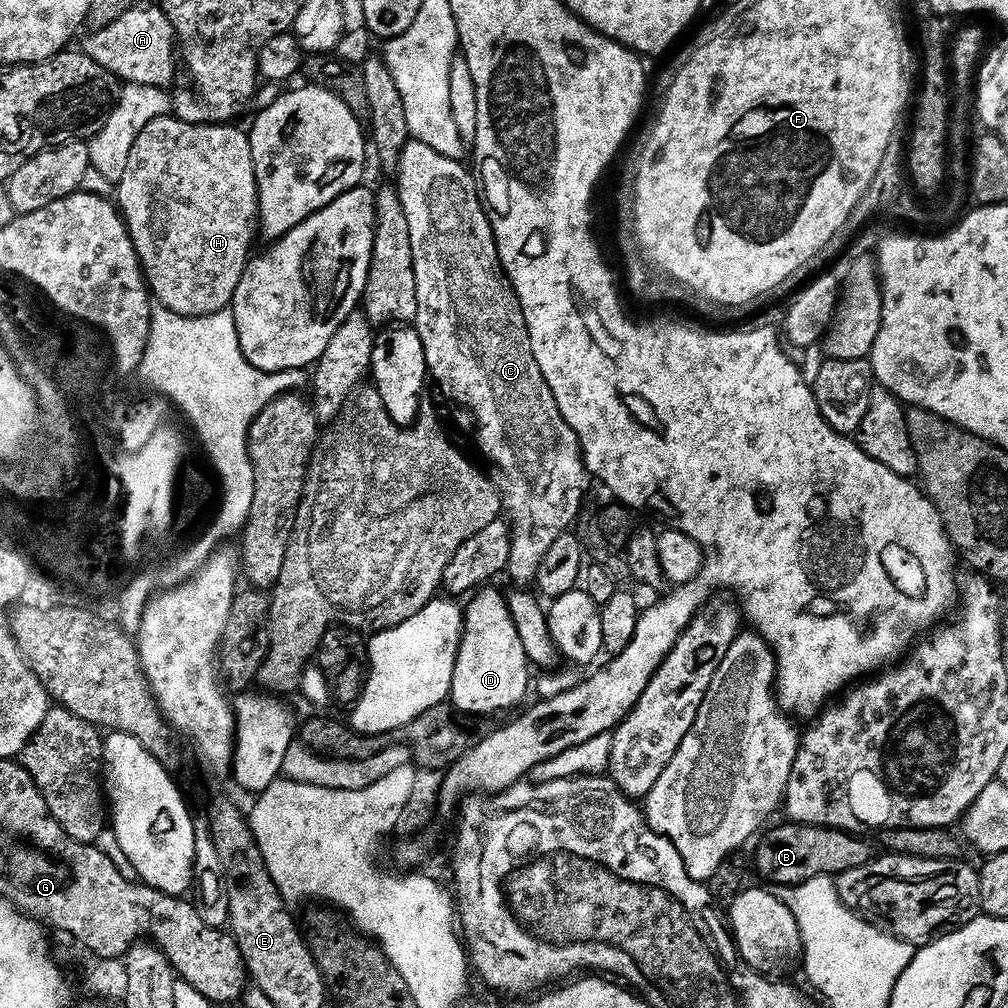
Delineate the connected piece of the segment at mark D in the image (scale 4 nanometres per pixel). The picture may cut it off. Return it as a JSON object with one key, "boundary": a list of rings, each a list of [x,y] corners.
{"boundary":[[[488,586],[477,591],[468,602],[468,608],[466,604],[463,609],[464,636],[460,639],[454,666],[450,703],[468,718],[492,718],[488,716],[495,712],[519,709],[528,692],[530,665],[526,650],[522,650],[522,638],[518,638],[505,593],[500,593],[496,586]]]}

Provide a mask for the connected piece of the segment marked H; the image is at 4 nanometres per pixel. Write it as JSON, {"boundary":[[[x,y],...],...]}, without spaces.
{"boundary":[[[175,115],[163,116],[142,134],[134,142],[134,150],[130,150],[130,158],[126,162],[126,170],[118,181],[120,188],[120,200],[118,207],[124,217],[124,225],[128,228],[130,238],[136,247],[136,253],[140,259],[140,265],[144,268],[144,278],[159,307],[170,310],[179,316],[209,316],[215,312],[225,311],[231,305],[234,294],[238,290],[238,282],[242,274],[248,268],[250,257],[253,255],[252,243],[256,240],[256,232],[261,231],[260,226],[260,199],[258,198],[258,182],[254,170],[254,154],[248,141],[249,133],[244,132],[240,126],[229,126],[227,124],[187,124],[176,119]]]}

